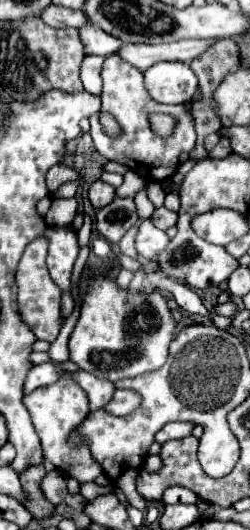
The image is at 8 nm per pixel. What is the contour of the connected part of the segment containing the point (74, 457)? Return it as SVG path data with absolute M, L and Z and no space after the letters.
M63 373L63 377L57 383L35 389L33 393L25 395L23 403L25 403L27 411L31 413L31 421L41 439L45 459L49 459L59 471L65 471L71 479L75 479L79 483L95 481L95 477L99 477L103 473L99 463L93 461L87 451L73 451L67 445L67 437L69 437L71 429L75 429L89 415L87 393L83 389L79 389L79 385L75 381L71 381L69 373Z

